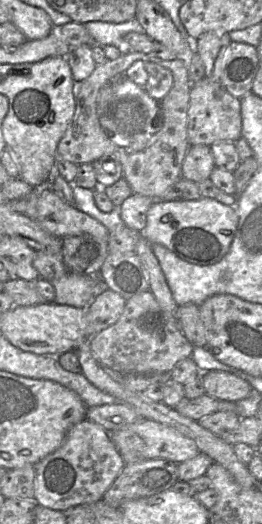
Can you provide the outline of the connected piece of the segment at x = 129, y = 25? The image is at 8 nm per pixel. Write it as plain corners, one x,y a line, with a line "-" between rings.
136,18
123,23
91,21
83,25
96,42
96,45
103,47
113,45
121,51
121,54
129,53
129,51
127,51
127,43
124,42
124,36
127,33
145,33

